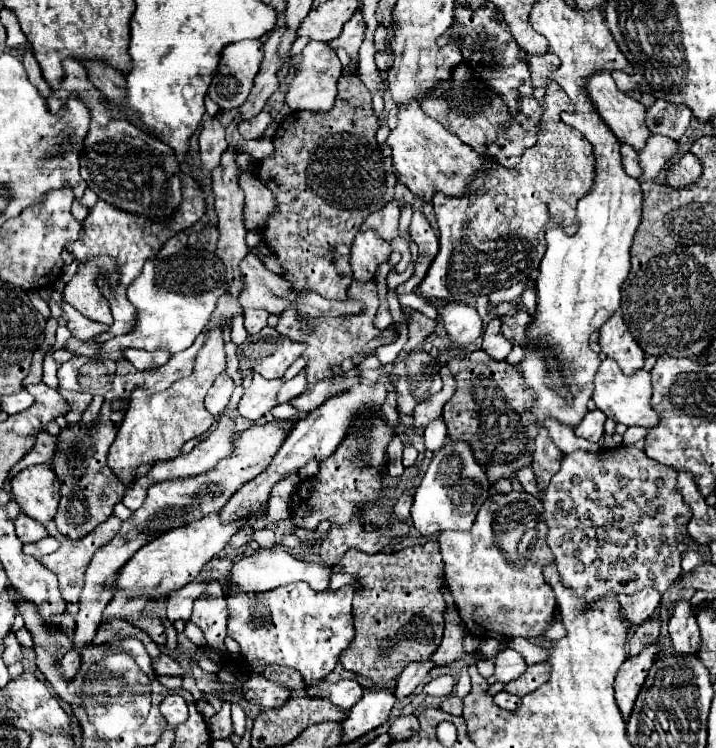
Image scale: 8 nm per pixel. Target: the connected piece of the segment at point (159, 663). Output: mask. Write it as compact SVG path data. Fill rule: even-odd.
M161 653L155 659L151 659L151 665L153 665L157 675L179 675L179 677L185 675L185 669L173 657L169 657L165 653Z

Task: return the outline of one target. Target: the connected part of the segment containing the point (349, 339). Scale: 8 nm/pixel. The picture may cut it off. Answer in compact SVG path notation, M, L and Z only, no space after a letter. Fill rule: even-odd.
M353 281L351 283L351 289L349 289L349 297L351 299L357 299L357 301L363 301L367 305L367 309L363 311L363 315L353 315L353 317L327 317L327 319L311 319L309 323L301 323L295 319L295 313L293 311L287 311L279 323L277 323L277 331L289 339L295 339L295 341L303 341L307 343L307 349L303 353L305 359L309 359L309 365L305 367L307 369L307 381L309 385L307 387L313 387L317 381L321 379L331 379L333 377L333 371L329 369L329 365L339 365L343 359L351 359L355 357L365 343L369 343L371 339L379 337L383 331L377 329L373 325L373 319L375 319L375 313L377 313L377 307L379 307L379 297L377 297L377 287L373 281L367 281L367 283L359 283L359 281ZM305 327L313 327L311 333L305 333Z

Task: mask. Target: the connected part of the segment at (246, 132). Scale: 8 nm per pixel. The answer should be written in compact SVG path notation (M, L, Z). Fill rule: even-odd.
M261 111L255 119L239 123L239 133L243 139L261 139L271 121L273 121L271 115L267 111Z

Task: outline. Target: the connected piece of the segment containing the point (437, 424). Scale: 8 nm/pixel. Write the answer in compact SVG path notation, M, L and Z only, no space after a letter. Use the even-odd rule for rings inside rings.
M443 419L431 421L431 423L427 425L427 429L425 429L423 435L425 435L425 447L427 447L429 451L441 449L443 443L447 441L447 427L445 427Z

